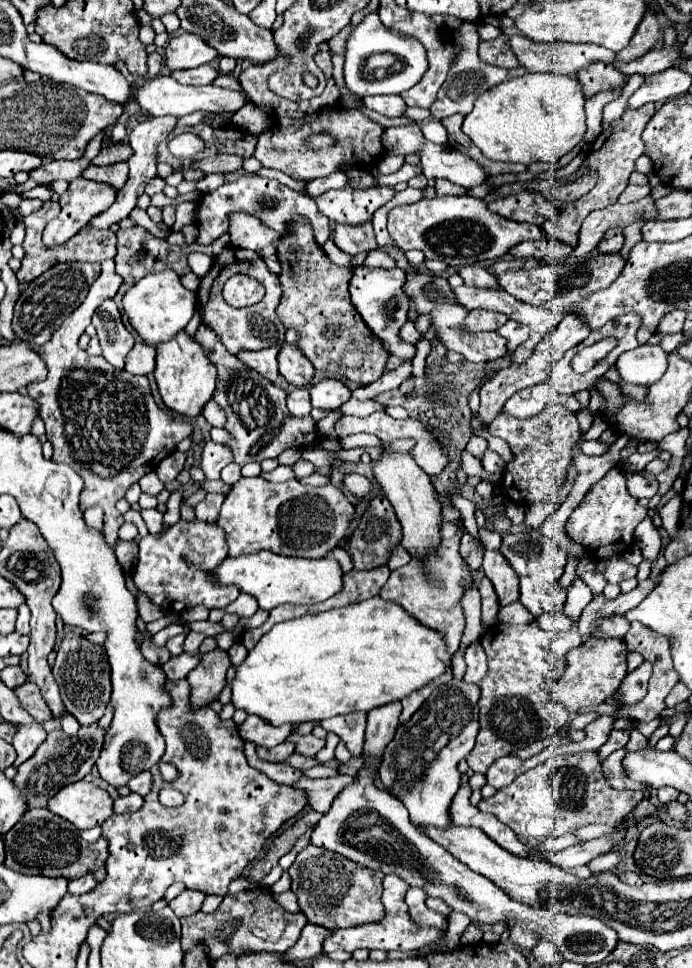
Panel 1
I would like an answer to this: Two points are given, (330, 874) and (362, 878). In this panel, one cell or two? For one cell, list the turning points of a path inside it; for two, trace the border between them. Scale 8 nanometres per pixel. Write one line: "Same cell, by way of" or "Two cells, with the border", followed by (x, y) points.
Same cell, by way of (346, 876)

